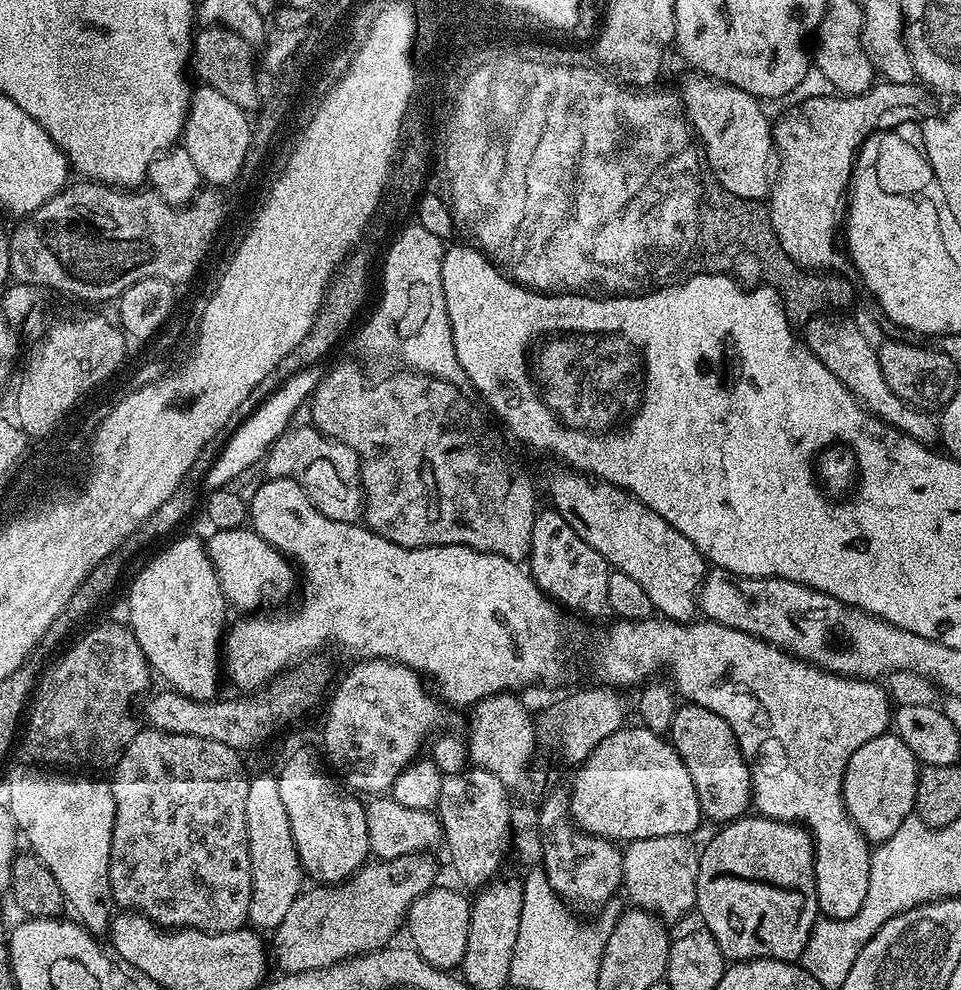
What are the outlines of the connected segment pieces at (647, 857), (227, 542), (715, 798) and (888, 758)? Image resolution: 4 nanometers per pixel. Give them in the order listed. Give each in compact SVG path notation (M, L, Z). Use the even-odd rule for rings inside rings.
M663 836L662 838L642 838L633 840L623 849L622 862L623 895L632 899L631 903L665 922L680 920L696 907L696 887L698 886L698 848L686 836Z
M251 527L231 528L230 530L216 530L211 533L212 537L207 537L206 547L208 557L214 566L214 570L218 574L218 582L222 586L222 594L225 601L229 605L232 604L236 608L241 608L241 613L252 614L263 604L276 604L272 606L280 606L288 595L295 593L298 588L298 572L291 560L287 556L277 550L274 546L270 546L270 542L266 542L257 532L253 532Z
M684 702L673 714L673 724L670 731L670 743L682 758L686 770L690 770L690 782L694 782L694 790L698 794L700 815L705 821L720 820L731 822L739 820L749 811L752 804L752 779L748 763L744 760L742 750L738 746L738 738L734 738L734 730L726 722L724 716L714 714L714 710L706 710L691 702Z
M895 734L870 738L858 746L848 759L844 775L844 809L852 820L853 829L875 846L882 843L906 817L913 815L916 807L916 787L921 765L916 756Z

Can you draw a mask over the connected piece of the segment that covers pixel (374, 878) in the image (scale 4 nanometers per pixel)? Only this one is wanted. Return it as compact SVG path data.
M421 854L419 856L403 856L394 860L376 860L375 862L365 863L363 868L358 869L354 875L349 876L347 880L333 884L331 886L312 886L307 890L301 891L298 898L294 898L294 903L290 905L290 911L286 914L286 918L282 918L282 922L271 933L270 936L270 956L276 964L280 967L279 971L284 974L291 972L305 972L306 970L318 970L325 968L331 964L337 964L343 960L350 959L351 956L360 956L363 952L376 952L380 948L389 947L393 943L392 935L396 931L401 931L402 925L405 923L408 907L420 897L423 892L428 892L437 883L436 880L436 864L432 861L433 857L428 854Z

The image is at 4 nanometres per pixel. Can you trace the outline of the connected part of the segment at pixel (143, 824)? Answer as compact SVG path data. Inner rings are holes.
M145 727L136 733L136 737L124 748L121 758L115 767L111 769L110 783L112 786L112 797L116 803L116 817L112 823L113 840L110 842L109 860L109 882L112 887L112 897L121 909L130 912L139 912L141 916L150 918L152 923L159 924L165 930L175 930L178 928L196 928L200 932L229 932L235 928L242 928L248 924L248 911L250 910L250 894L252 893L252 875L250 874L250 846L248 845L248 835L246 834L246 794L248 793L248 782L250 772L244 769L241 753L234 751L230 746L222 746L222 742L210 742L210 738L194 738L190 734L170 734L157 728Z

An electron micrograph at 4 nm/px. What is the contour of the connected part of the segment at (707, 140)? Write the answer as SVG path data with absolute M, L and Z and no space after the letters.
M703 74L688 75L692 76L686 77L678 85L680 103L684 106L691 131L706 157L706 164L711 175L726 190L730 190L730 194L747 200L763 201L774 184L773 121L768 120L767 114L760 109L761 103L757 97L750 95L746 90L733 84L713 80L712 77Z

